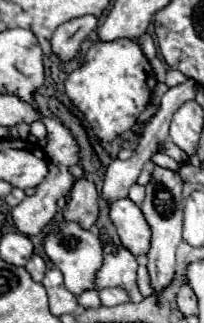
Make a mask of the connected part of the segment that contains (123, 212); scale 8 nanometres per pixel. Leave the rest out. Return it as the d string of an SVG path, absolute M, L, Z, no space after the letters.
M122 198L110 206L110 220L124 244L134 256L144 256L150 250L150 226L142 210L130 200Z

